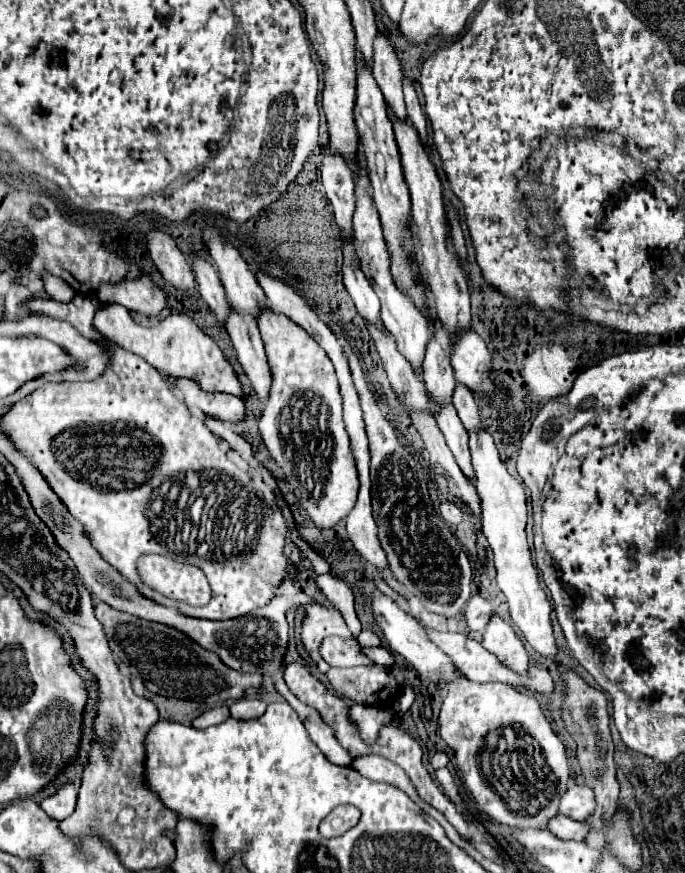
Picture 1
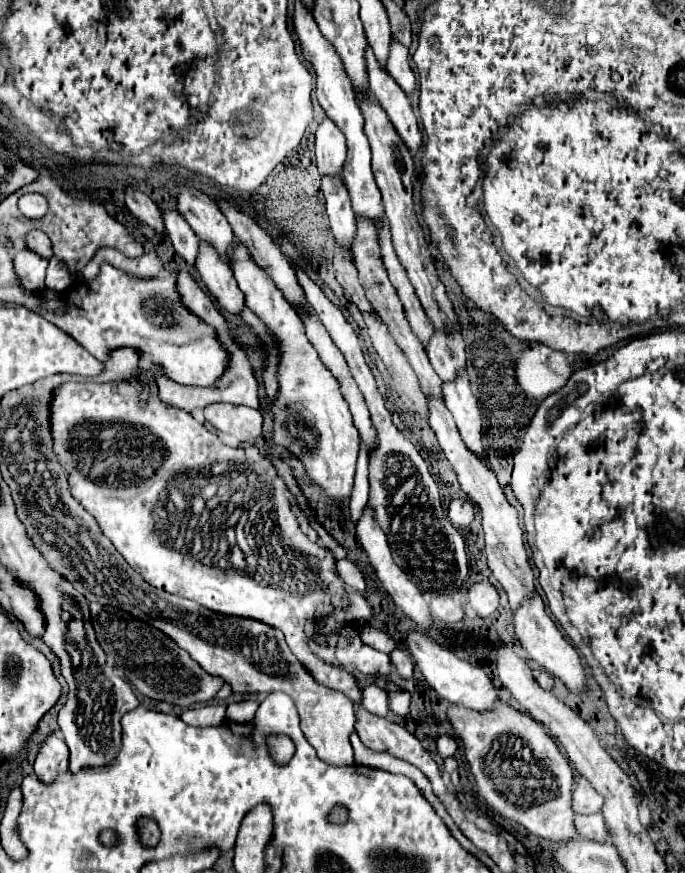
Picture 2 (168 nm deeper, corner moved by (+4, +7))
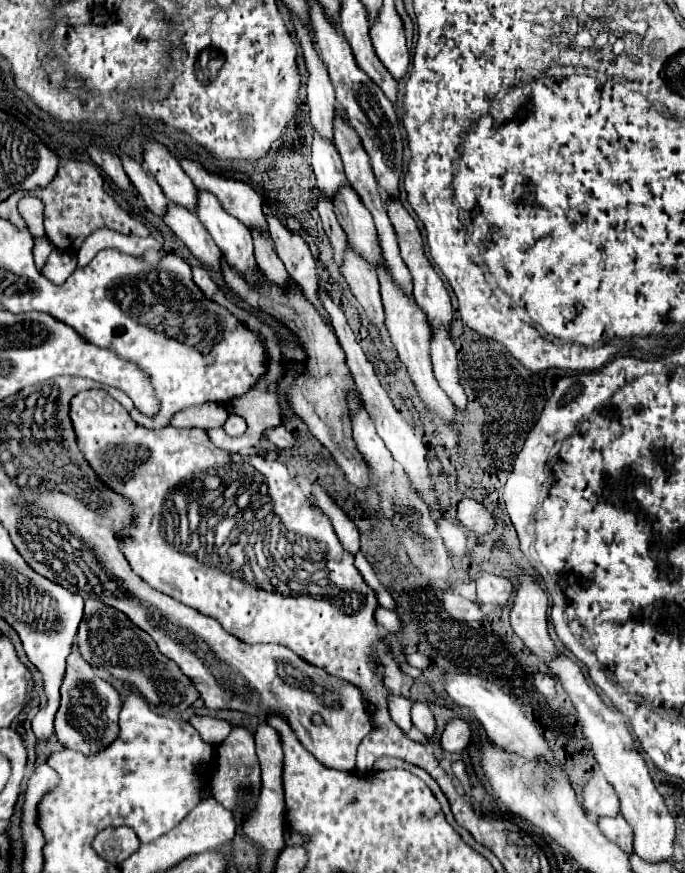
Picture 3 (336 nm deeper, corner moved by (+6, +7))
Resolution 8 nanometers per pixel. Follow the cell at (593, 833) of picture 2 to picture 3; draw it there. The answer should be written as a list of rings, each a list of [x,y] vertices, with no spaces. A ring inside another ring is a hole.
[[[598,817],[596,825],[604,833],[604,837],[608,837],[608,841],[614,841],[626,853],[632,853],[630,825],[624,821],[624,817]]]

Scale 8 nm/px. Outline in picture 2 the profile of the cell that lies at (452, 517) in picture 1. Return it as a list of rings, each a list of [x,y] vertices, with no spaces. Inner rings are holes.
[[[452,499],[450,507],[448,507],[448,517],[456,527],[466,527],[474,521],[476,517],[476,507],[472,501],[464,501],[464,499]]]

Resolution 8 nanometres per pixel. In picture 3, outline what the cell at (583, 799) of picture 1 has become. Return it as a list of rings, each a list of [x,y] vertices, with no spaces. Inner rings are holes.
[[[594,773],[592,779],[582,787],[582,805],[592,817],[604,817],[604,815],[618,815],[620,803],[616,797],[616,791],[612,785],[604,779],[602,773]]]

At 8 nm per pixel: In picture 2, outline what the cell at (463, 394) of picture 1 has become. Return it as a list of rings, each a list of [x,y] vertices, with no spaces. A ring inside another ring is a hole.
[[[454,323],[450,331],[434,331],[426,345],[426,355],[442,381],[452,381],[456,371],[464,367],[464,339],[456,325],[458,323]]]

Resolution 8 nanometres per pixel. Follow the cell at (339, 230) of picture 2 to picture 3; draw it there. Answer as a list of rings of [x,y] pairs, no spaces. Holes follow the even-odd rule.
[[[314,133],[312,141],[312,169],[318,181],[318,189],[326,199],[334,199],[338,191],[348,183],[340,153],[330,141],[324,141]]]

